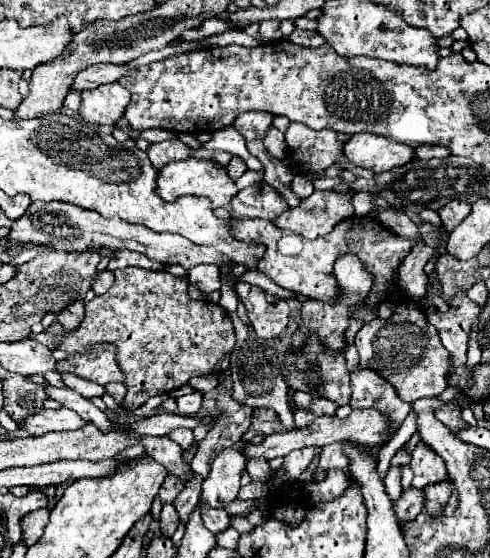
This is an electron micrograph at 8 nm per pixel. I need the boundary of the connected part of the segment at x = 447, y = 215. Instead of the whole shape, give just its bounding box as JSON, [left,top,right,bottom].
[437,200,471,232]

